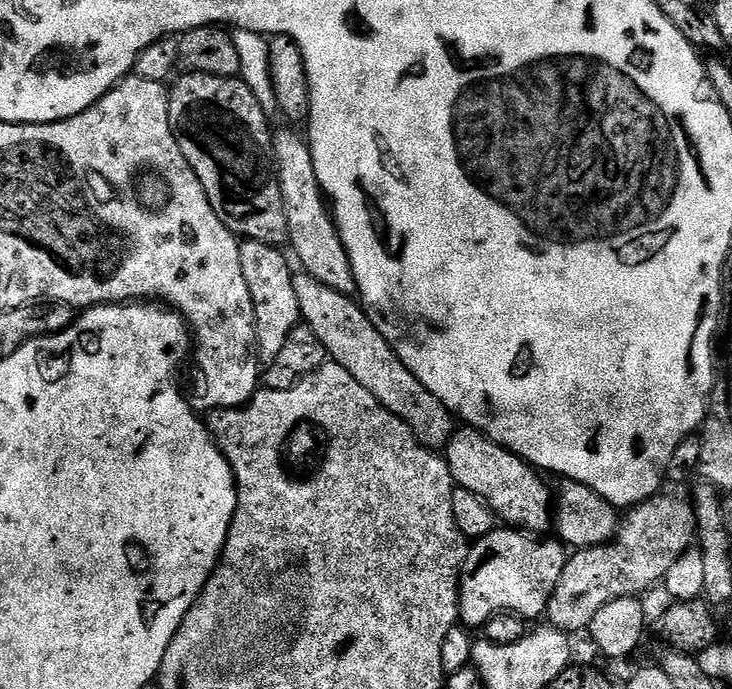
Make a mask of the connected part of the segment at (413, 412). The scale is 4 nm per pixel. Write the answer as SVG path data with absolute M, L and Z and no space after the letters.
M307 274L294 275L294 294L298 294L301 321L308 324L322 346L326 346L331 363L342 366L358 386L370 390L383 408L390 410L390 414L397 416L412 431L423 448L447 449L448 439L454 431L453 413L441 400L434 398L410 370L406 370L402 358L398 358L386 338L378 334L363 307L353 297L330 290L330 286Z

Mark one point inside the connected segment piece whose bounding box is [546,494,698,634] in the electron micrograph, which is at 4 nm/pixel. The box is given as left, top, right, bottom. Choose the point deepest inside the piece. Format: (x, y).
(649, 538)

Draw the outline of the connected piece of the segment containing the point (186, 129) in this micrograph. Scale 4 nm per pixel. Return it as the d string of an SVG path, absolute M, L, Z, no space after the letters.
M191 70L183 74L185 76L176 85L171 85L168 93L170 130L186 162L190 162L194 174L198 174L198 182L202 182L202 190L206 190L206 198L210 198L214 214L222 218L224 225L237 238L273 246L287 245L286 210L282 206L282 190L276 173L276 155L272 149L274 128L268 125L270 116L240 76L215 76Z

